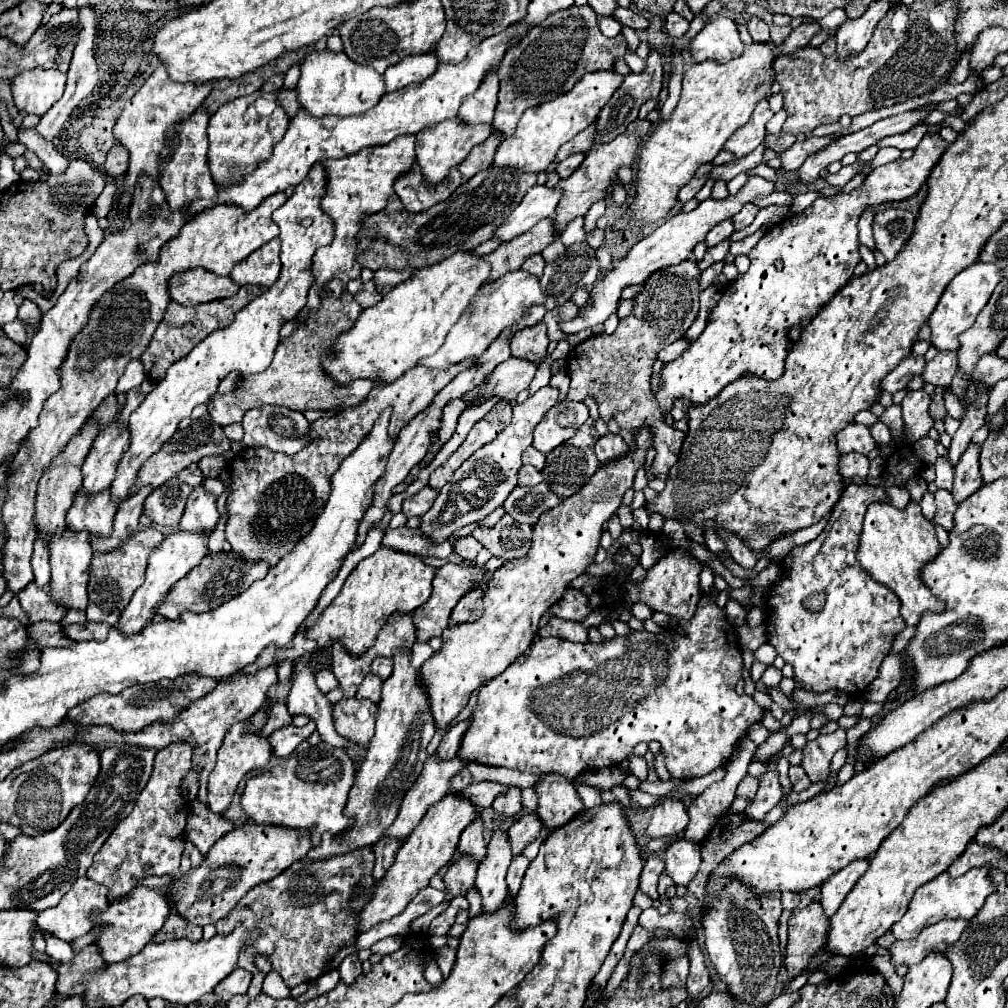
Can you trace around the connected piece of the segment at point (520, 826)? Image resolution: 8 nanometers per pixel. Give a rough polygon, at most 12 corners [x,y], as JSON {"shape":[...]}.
{"shape":[[535,811],[509,827],[513,855],[537,839],[545,825]]}

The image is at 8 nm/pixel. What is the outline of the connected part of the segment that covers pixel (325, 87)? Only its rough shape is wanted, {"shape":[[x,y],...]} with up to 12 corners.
{"shape":[[325,49],[301,63],[313,117],[365,113],[385,95],[373,67]]}

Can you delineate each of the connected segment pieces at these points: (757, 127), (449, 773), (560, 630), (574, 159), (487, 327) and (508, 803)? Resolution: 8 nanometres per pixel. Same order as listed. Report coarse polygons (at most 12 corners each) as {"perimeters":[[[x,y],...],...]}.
{"perimeters":[[[769,101],[757,103],[749,123],[725,149],[745,157],[765,139],[773,111]],[[429,755],[385,835],[405,839],[467,763]],[[555,615],[537,631],[539,637],[561,637],[585,643],[587,629],[579,621]],[[583,153],[571,155],[557,165],[557,173],[569,177],[585,159]],[[521,269],[485,283],[419,363],[445,369],[479,357],[503,329],[545,303]],[[509,787],[493,801],[493,809],[503,815],[519,815],[521,789]]]}

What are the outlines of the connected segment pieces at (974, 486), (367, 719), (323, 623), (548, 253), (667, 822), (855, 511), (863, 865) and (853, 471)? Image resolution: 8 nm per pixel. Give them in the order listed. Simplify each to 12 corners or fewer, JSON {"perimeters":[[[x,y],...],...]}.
{"perimeters":[[[969,443],[955,467],[953,499],[959,503],[983,485],[979,447]],[[355,697],[333,703],[337,733],[367,747],[375,703]],[[379,547],[307,629],[365,653],[391,613],[429,599],[435,571]],[[560,239],[548,245],[541,255],[552,263],[566,250]],[[677,797],[653,807],[649,837],[667,837],[689,823],[687,807]],[[883,485],[783,559],[767,643],[813,693],[861,693],[905,627],[857,563]],[[857,859],[821,885],[827,917],[837,911],[869,859]],[[849,453],[841,457],[843,479],[869,475],[869,459]]]}

